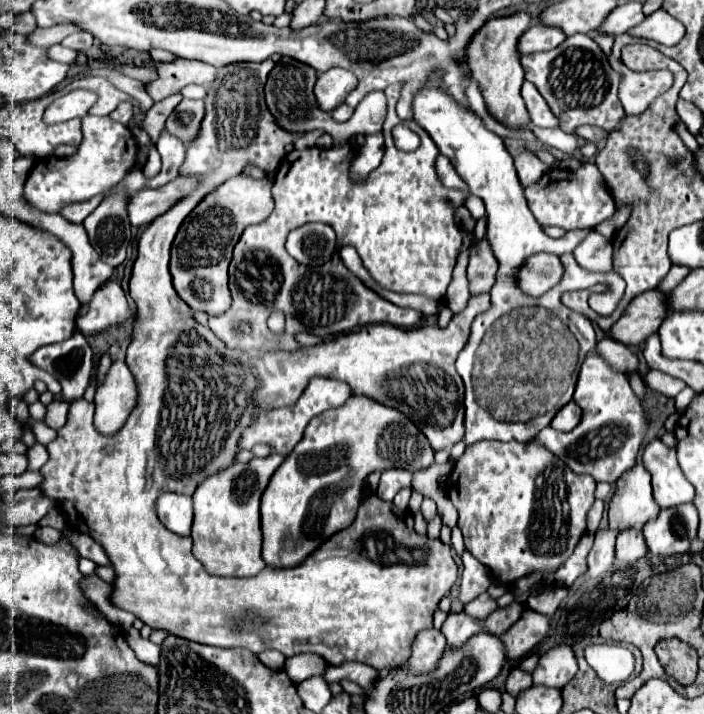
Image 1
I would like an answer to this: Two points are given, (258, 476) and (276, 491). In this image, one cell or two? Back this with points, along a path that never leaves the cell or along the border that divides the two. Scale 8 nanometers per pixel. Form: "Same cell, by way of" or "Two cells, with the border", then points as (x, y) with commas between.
Two cells, with the border (266, 565), (261, 556), (260, 501), (263, 490), (267, 487), (275, 470), (284, 462), (284, 457)

